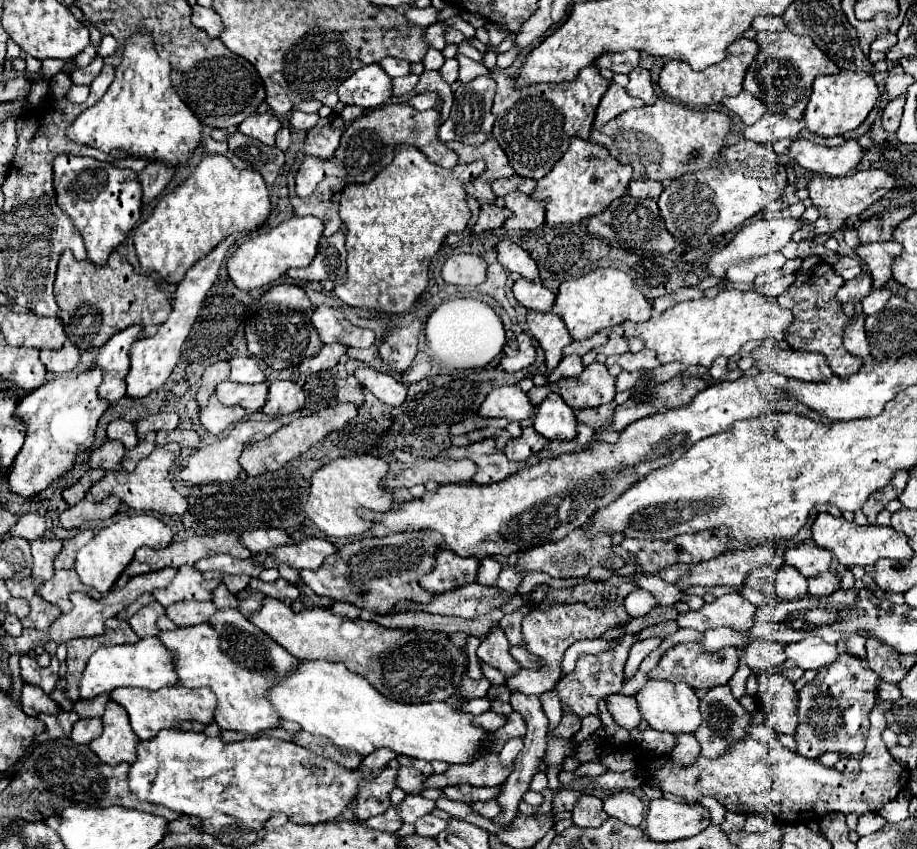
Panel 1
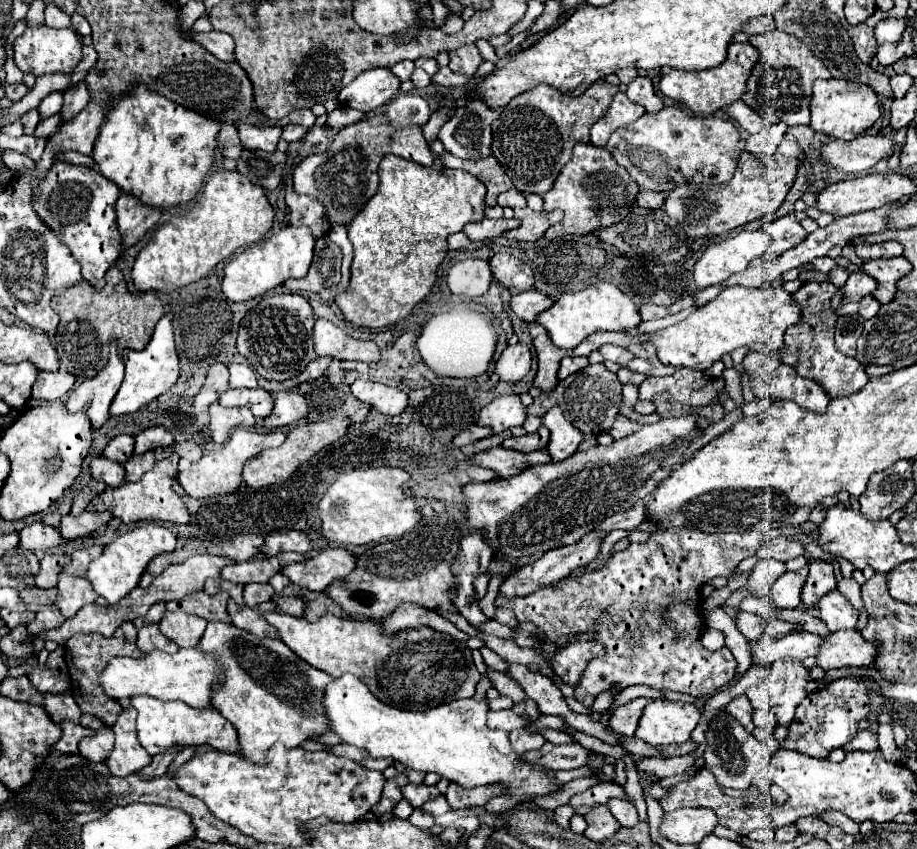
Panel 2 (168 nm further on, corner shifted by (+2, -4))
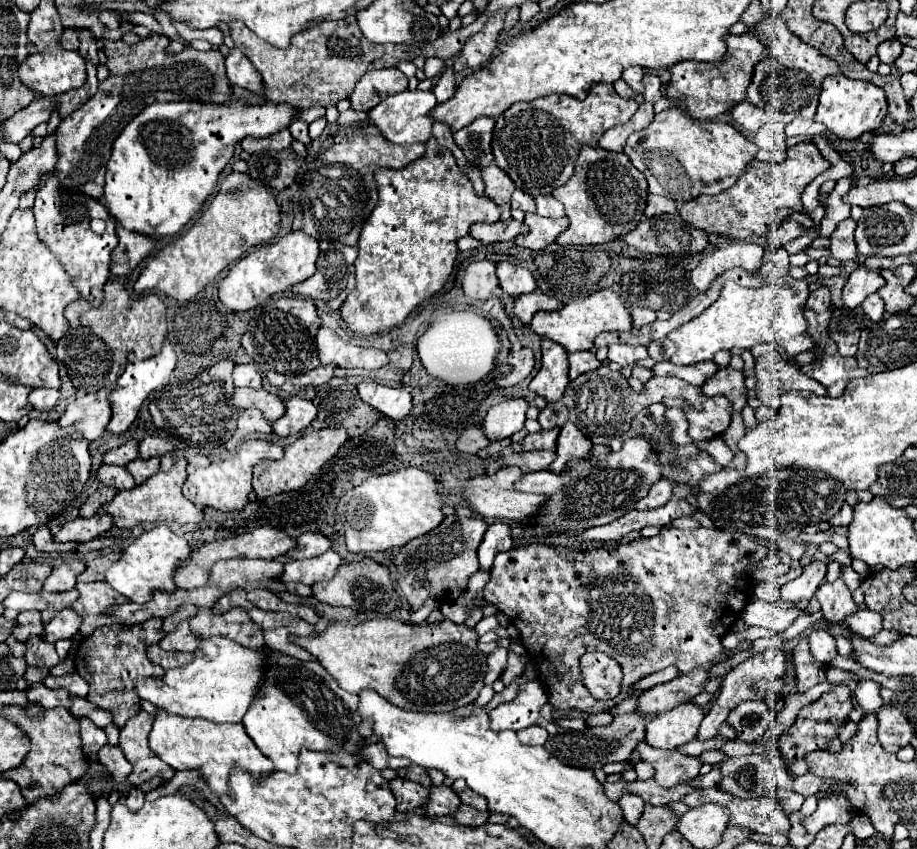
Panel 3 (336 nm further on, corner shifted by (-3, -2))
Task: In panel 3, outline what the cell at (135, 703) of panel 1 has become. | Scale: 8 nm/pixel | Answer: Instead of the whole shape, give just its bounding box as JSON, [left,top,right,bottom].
[150,711,274,795]

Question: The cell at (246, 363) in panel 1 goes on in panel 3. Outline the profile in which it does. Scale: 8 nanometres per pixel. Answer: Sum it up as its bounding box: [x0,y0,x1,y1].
[234,365,262,387]

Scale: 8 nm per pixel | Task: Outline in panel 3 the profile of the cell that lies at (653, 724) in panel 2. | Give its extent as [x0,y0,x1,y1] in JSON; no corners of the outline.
[646,703,704,749]

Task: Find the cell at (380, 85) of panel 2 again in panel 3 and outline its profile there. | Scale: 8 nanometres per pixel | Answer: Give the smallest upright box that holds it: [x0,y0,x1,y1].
[350,69,408,111]

